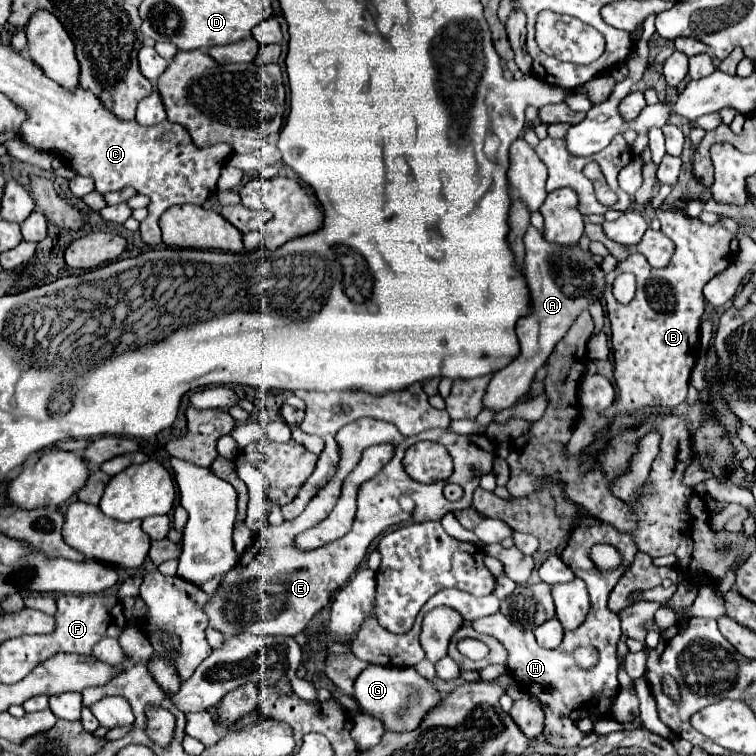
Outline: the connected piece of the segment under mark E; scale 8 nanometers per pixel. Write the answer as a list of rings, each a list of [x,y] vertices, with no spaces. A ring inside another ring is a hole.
[[[359,418],[347,424],[345,428],[339,430],[337,442],[341,448],[341,462],[333,480],[329,480],[329,484],[317,492],[317,496],[307,504],[301,516],[297,516],[291,522],[287,520],[281,526],[265,528],[257,536],[255,544],[241,556],[241,562],[225,574],[221,586],[205,606],[211,628],[217,628],[225,636],[239,634],[239,632],[251,632],[257,636],[267,636],[267,634],[297,636],[299,632],[303,632],[307,622],[325,604],[329,604],[331,596],[351,578],[351,574],[365,558],[365,552],[377,534],[401,522],[441,520],[447,512],[469,508],[473,500],[473,492],[479,486],[479,476],[491,472],[491,462],[497,454],[495,444],[489,442],[483,434],[475,434],[473,438],[473,436],[461,436],[449,432],[449,428],[433,428],[417,436],[405,438],[393,424],[379,422],[373,418]],[[419,440],[433,440],[447,448],[455,464],[455,470],[449,476],[449,480],[435,482],[435,484],[421,484],[407,476],[407,472],[401,466],[401,460],[405,456],[405,450]],[[377,444],[393,444],[395,454],[393,460],[389,460],[389,464],[385,464],[385,468],[381,468],[381,472],[375,478],[361,484],[357,492],[357,514],[355,514],[353,530],[347,536],[323,548],[311,552],[299,552],[291,544],[293,536],[327,518],[327,514],[335,508],[335,500],[341,494],[345,476],[353,472],[353,468],[359,464],[363,450]],[[447,482],[455,482],[465,490],[465,496],[459,502],[449,502],[443,496],[443,488]],[[405,500],[411,500],[411,512],[407,506],[403,506]]]

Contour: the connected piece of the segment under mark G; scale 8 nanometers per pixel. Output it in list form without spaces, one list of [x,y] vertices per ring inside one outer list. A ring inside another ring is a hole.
[[[367,666],[355,680],[355,700],[363,712],[377,716],[385,722],[385,728],[391,732],[413,730],[419,726],[427,710],[431,710],[439,700],[439,690],[425,678],[421,678],[415,668],[385,668],[385,666]]]

